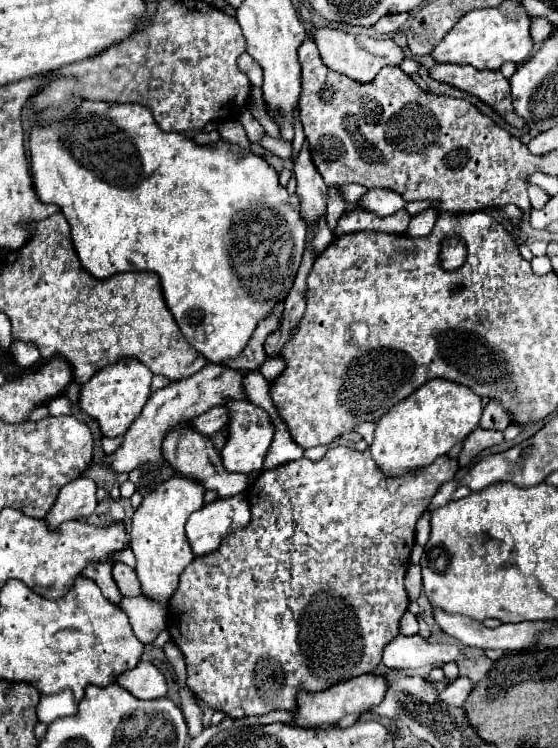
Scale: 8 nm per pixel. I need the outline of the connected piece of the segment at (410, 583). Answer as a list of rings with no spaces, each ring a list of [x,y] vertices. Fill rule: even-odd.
[[[410,565],[406,573],[406,591],[410,593],[410,601],[416,601],[422,589],[422,575],[420,575],[420,565]]]

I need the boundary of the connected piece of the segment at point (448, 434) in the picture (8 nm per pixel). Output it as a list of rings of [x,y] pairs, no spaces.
[[[446,379],[426,381],[422,389],[416,389],[410,397],[402,399],[376,423],[376,437],[370,445],[372,457],[390,477],[428,467],[436,457],[446,455],[456,443],[464,441],[464,437],[478,427],[480,415],[482,399],[476,393],[470,393],[470,389]]]

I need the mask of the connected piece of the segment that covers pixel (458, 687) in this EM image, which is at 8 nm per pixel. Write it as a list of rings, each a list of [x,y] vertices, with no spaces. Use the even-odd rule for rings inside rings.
[[[458,677],[454,683],[446,685],[442,691],[438,691],[438,699],[452,705],[452,707],[462,707],[466,697],[470,695],[472,681],[466,677]]]

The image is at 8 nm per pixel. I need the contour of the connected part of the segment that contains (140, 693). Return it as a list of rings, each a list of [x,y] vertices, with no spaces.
[[[138,663],[134,669],[122,673],[116,683],[130,691],[136,699],[162,699],[168,693],[166,677],[152,663]]]

